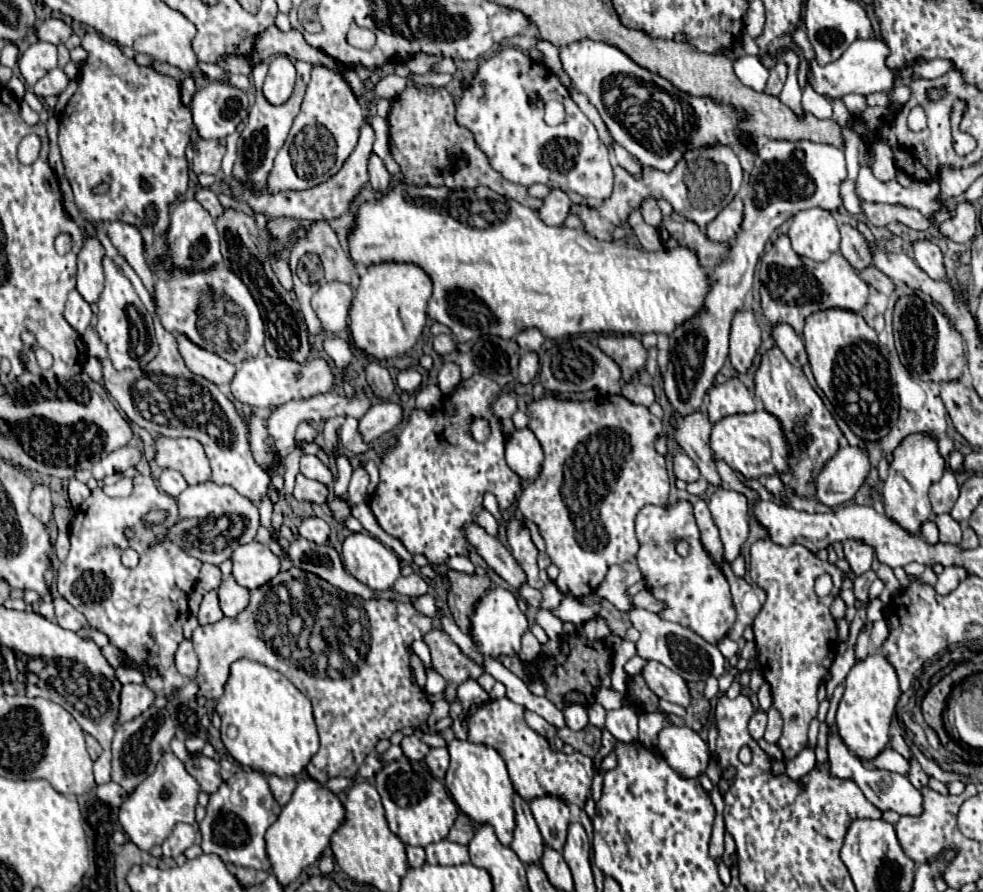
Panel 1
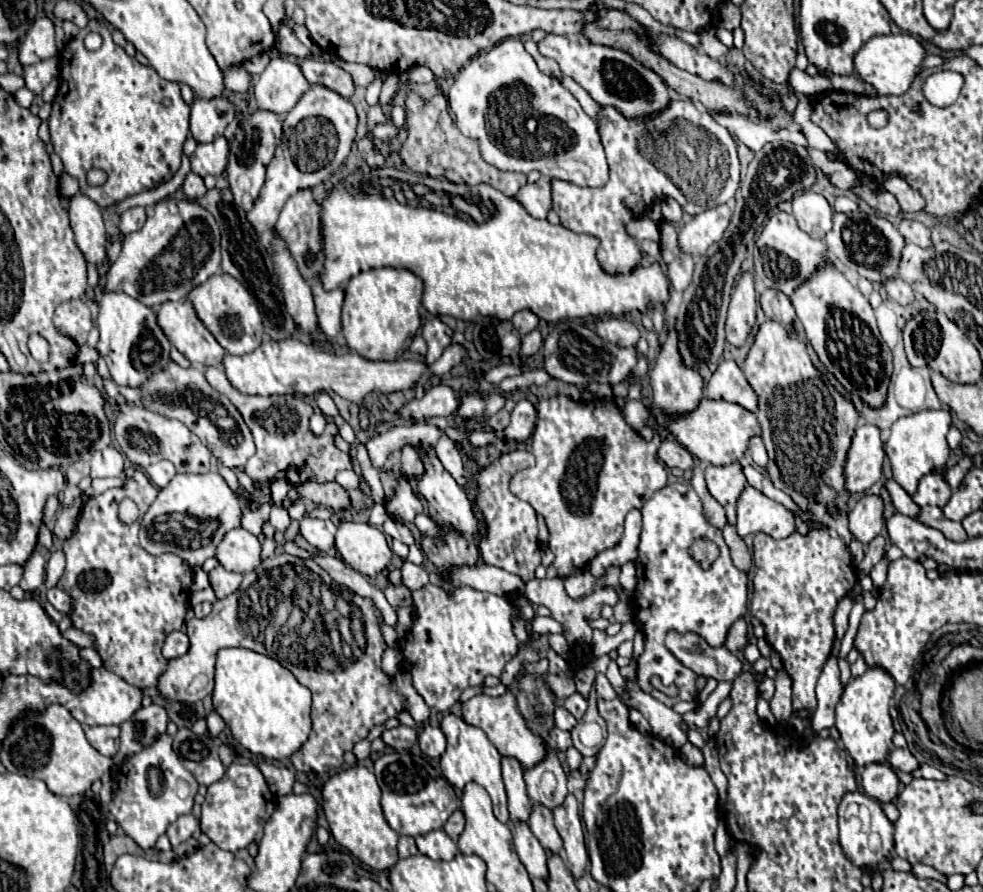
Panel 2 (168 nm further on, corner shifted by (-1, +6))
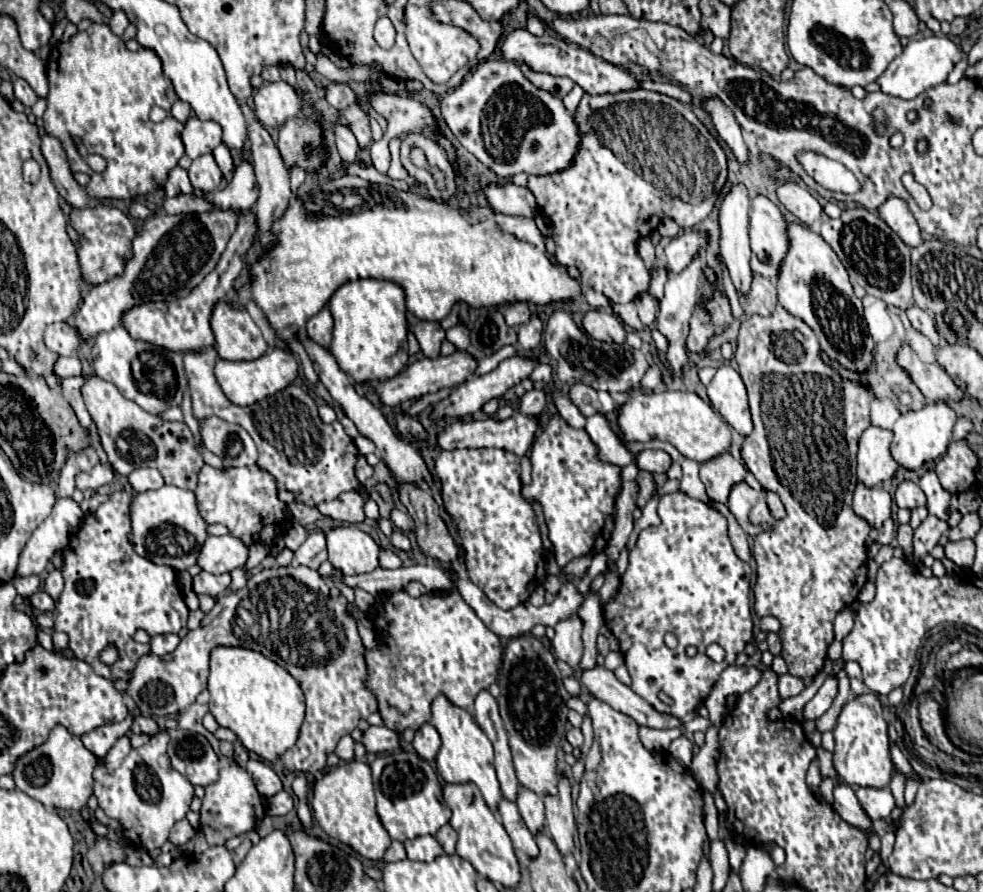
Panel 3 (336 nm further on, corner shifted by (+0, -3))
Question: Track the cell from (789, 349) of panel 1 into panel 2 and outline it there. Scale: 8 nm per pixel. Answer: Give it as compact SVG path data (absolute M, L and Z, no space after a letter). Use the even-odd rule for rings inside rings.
M764 289L760 293L760 307L768 319L774 319L786 327L794 325L794 321L796 321L796 313L792 309L790 299L784 293L780 293L778 289Z

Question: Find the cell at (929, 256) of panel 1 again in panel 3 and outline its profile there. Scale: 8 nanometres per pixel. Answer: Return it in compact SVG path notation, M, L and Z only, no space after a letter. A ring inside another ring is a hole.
M889 198L881 208L879 208L879 216L889 224L889 228L893 232L897 232L897 236L909 246L915 248L919 244L923 244L921 238L921 230L915 222L915 218L911 216L911 212L907 210L907 204L899 198Z

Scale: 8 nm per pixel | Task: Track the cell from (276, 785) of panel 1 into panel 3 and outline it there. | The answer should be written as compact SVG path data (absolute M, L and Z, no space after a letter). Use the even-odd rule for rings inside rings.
M249 760L245 768L253 776L255 786L257 786L257 790L263 798L271 798L271 796L275 796L277 792L283 790L281 778L267 764L263 764L261 760Z

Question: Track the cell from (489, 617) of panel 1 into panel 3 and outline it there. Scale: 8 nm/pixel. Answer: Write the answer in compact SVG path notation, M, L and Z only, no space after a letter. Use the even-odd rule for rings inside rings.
M401 590L383 600L383 610L375 616L373 624L383 636L379 650L365 652L369 670L367 686L371 686L379 698L379 714L385 726L399 734L405 728L419 730L423 724L431 722L431 704L441 694L453 706L469 708L477 692L497 682L503 658L501 638L483 624L459 592L413 598Z

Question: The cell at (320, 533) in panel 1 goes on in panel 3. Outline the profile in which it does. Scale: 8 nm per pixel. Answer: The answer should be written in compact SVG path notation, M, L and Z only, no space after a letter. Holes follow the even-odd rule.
M313 530L307 540L295 550L293 556L293 566L309 566L309 568L319 568L327 560L327 546L325 546L325 534L321 530Z

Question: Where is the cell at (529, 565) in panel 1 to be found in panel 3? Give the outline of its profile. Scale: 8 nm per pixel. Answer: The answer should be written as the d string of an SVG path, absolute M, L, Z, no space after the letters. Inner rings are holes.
M499 448L443 450L435 470L441 478L445 508L459 528L471 582L503 610L527 602L547 574L535 512L519 498L521 458Z

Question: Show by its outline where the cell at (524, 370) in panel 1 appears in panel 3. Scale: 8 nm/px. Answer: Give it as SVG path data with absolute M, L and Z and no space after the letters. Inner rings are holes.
M531 316L531 322L527 326L519 326L517 336L519 336L519 346L523 350L533 350L541 344L541 332L543 332L543 324L537 316Z

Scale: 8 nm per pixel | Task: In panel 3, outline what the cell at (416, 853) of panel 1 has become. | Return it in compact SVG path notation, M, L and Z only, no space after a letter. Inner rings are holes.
M393 842L391 846L389 846L389 850L385 852L385 862L399 862L399 860L405 860L407 858L407 852L405 852L405 846L401 844L401 842Z

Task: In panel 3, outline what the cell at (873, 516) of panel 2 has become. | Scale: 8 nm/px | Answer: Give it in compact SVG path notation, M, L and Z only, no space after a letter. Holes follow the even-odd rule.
M859 484L853 496L853 510L871 528L881 530L883 522L891 516L891 496L883 488L865 488Z

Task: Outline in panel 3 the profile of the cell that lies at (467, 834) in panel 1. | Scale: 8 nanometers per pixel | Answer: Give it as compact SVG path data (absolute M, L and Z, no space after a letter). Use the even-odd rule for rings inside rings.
M447 824L447 826L443 826L437 834L435 834L435 838L437 838L437 842L443 846L443 850L447 852L447 854L455 854L455 844L457 844L457 832Z

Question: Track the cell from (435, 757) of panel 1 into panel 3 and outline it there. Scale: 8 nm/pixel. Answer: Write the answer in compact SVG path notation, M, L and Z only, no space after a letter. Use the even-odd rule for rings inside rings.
M427 724L427 726L421 726L417 732L415 732L415 740L413 740L413 748L417 750L417 754L427 760L427 762L433 762L439 748L441 748L441 738L435 730L433 724Z

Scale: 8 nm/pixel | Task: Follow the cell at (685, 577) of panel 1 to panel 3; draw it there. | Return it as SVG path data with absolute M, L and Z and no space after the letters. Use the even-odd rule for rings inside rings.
M675 492L659 498L657 512L661 524L641 530L637 546L629 552L629 568L621 578L617 596L603 608L603 616L609 630L619 640L627 670L633 680L631 690L647 700L655 710L683 718L707 698L715 678L719 678L719 674L735 662L735 656L743 652L745 644L753 640L753 620L749 606L751 566L735 556L727 538L727 520L713 506L693 500L683 492ZM667 632L673 632L679 640L675 650L669 650L663 642ZM713 642L725 650L725 662L721 664L705 656L705 648ZM687 646L695 646L697 656L689 658L685 654ZM659 692L665 692L673 700L673 706L663 704L657 696Z

